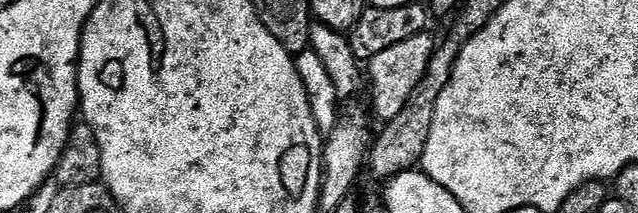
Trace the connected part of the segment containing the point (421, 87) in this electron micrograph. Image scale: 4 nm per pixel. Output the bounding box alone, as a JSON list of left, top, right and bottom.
[366,35,460,178]

